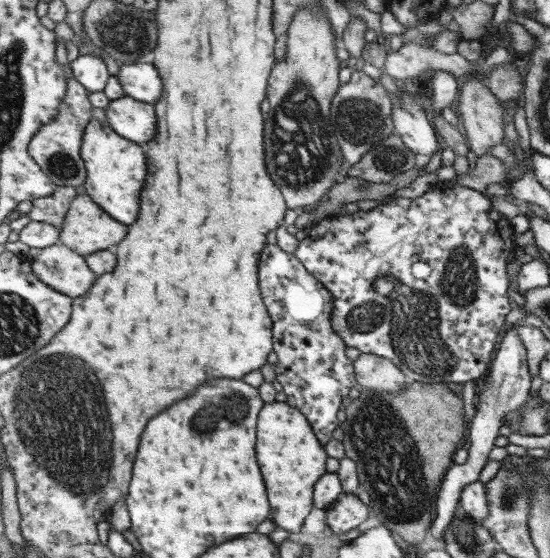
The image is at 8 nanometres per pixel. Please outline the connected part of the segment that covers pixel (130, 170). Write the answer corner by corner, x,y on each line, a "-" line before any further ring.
92,119
84,137
83,160
88,167
85,191
104,211
120,223
132,225
140,215
140,193
151,174
147,152
143,146
118,135
109,123

